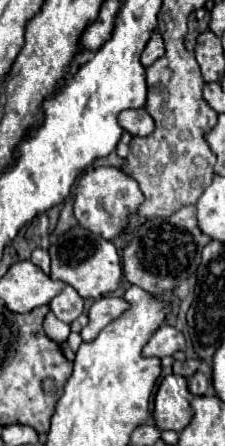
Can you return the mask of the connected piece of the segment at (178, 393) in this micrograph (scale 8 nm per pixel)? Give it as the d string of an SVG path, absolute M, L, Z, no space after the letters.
M164 376L154 398L154 422L158 430L184 430L192 420L188 382L182 376Z

